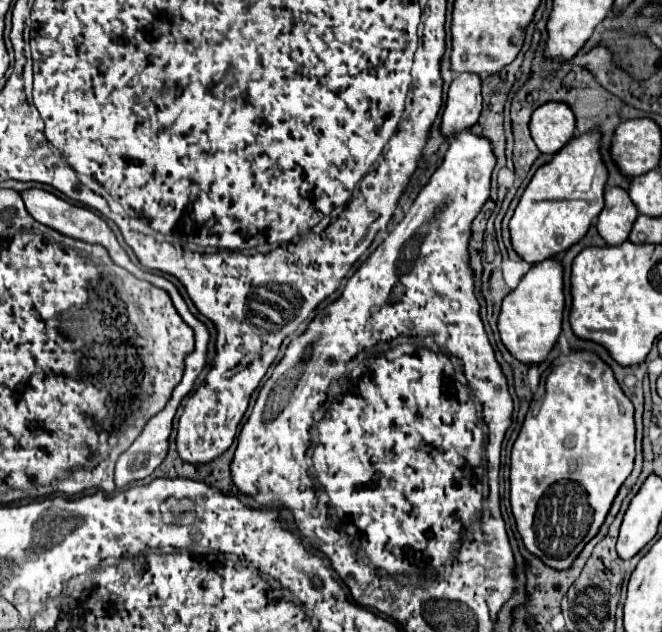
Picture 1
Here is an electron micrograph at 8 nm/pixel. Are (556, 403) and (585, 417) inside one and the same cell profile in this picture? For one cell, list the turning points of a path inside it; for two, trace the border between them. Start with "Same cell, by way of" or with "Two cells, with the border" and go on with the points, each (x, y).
Same cell, by way of (571, 407)

